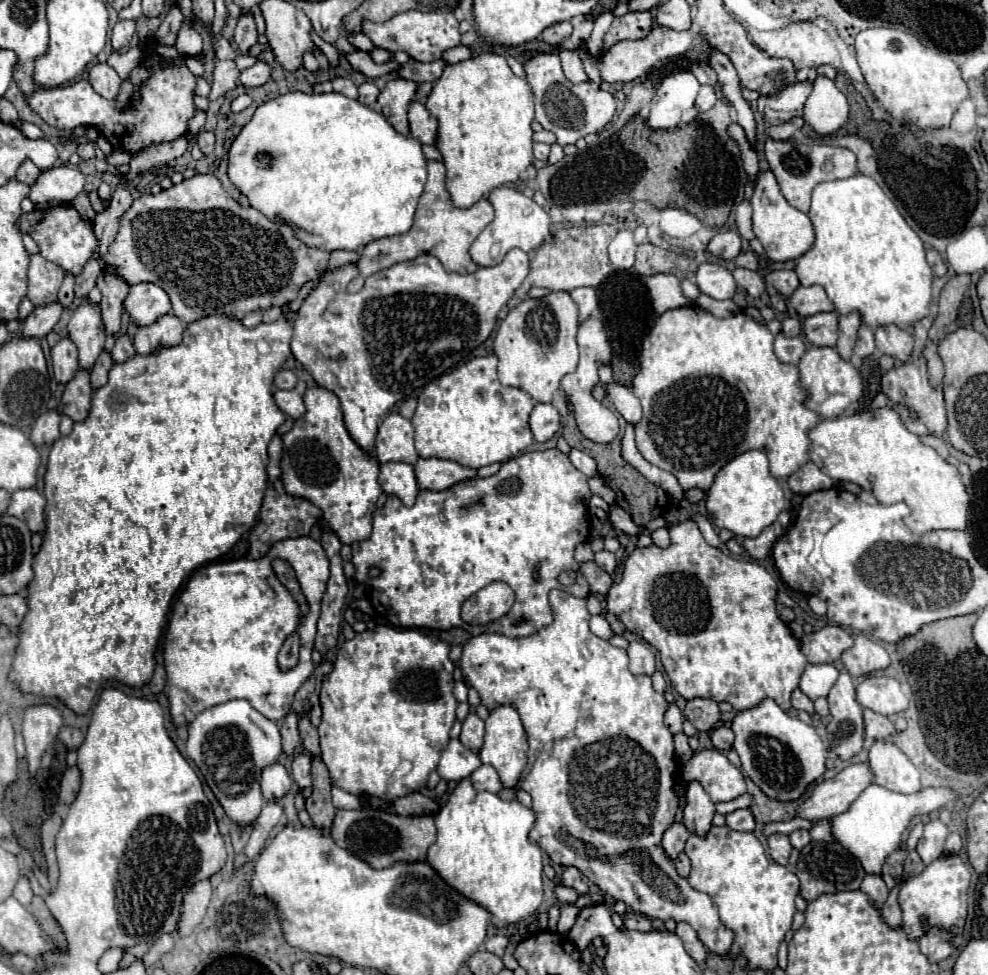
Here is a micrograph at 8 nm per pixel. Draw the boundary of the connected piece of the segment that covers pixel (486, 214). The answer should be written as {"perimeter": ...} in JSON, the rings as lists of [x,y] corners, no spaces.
{"perimeter":[[[427,161],[427,171],[429,171],[429,177],[427,177],[425,191],[423,191],[417,211],[415,211],[413,227],[405,235],[383,237],[383,239],[377,239],[377,241],[371,241],[369,245],[365,245],[359,253],[359,261],[355,263],[359,269],[359,279],[367,279],[369,275],[373,275],[381,269],[387,269],[395,263],[409,261],[423,253],[437,257],[449,273],[475,273],[477,271],[477,265],[471,261],[469,247],[477,239],[481,229],[485,229],[489,225],[489,221],[493,221],[491,203],[487,199],[481,199],[481,201],[477,201],[477,205],[473,205],[469,209],[453,207],[449,193],[445,189],[445,165],[441,161]]]}

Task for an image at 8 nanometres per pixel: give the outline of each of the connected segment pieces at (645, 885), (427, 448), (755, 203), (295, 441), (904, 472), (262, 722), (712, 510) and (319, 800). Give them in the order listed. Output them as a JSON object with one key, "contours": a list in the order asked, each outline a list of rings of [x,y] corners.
{"contours":[[[[553,589],[549,593],[549,605],[553,609],[553,623],[547,625],[545,629],[537,631],[535,635],[529,635],[529,637],[521,637],[521,639],[511,639],[511,637],[505,637],[505,635],[499,635],[499,633],[481,633],[477,637],[471,637],[465,645],[463,645],[463,655],[459,659],[459,667],[463,671],[463,681],[469,683],[471,687],[477,689],[479,697],[481,697],[481,703],[493,711],[495,705],[513,705],[523,721],[523,727],[525,727],[525,733],[527,733],[527,741],[529,741],[529,761],[527,763],[533,763],[529,767],[529,771],[525,773],[525,777],[519,781],[519,787],[525,789],[531,799],[533,799],[533,811],[535,811],[535,825],[529,833],[529,839],[539,845],[555,863],[559,865],[573,865],[577,867],[591,883],[595,883],[605,895],[613,897],[615,901],[623,901],[631,911],[637,911],[641,915],[647,915],[651,919],[661,919],[661,921],[667,921],[667,919],[675,919],[677,923],[679,921],[685,921],[689,923],[699,939],[703,941],[703,945],[711,951],[711,953],[717,953],[717,955],[725,955],[733,943],[733,937],[735,933],[729,931],[727,927],[723,927],[723,923],[719,921],[719,915],[717,915],[717,905],[713,903],[713,899],[701,891],[695,891],[685,877],[679,877],[677,871],[675,871],[675,863],[669,861],[667,853],[663,851],[661,847],[661,837],[665,833],[665,829],[673,823],[675,819],[675,809],[677,809],[677,795],[675,795],[675,771],[677,771],[677,761],[675,761],[675,747],[673,747],[673,735],[671,731],[663,725],[663,713],[667,709],[667,701],[663,699],[661,693],[657,693],[653,687],[651,687],[651,677],[647,675],[633,675],[629,669],[627,669],[627,651],[625,649],[619,649],[619,647],[613,647],[609,641],[605,639],[599,639],[595,637],[591,631],[589,631],[589,611],[587,611],[587,601],[581,599],[581,597],[575,597],[571,593],[565,593],[565,591],[559,591],[559,589]]],[[[497,355],[475,357],[447,375],[431,381],[419,395],[419,407],[411,419],[415,427],[415,449],[421,457],[439,457],[451,459],[459,465],[479,469],[491,463],[503,463],[521,455],[531,443],[533,435],[529,429],[529,413],[535,401],[521,389],[505,387],[497,377]]],[[[771,169],[757,173],[755,193],[751,197],[751,207],[753,207],[755,237],[759,239],[759,243],[763,245],[763,249],[771,261],[781,261],[781,263],[795,261],[811,249],[811,245],[815,241],[811,219],[805,213],[801,213],[797,207],[787,203]]],[[[319,385],[307,387],[303,401],[307,409],[305,415],[281,437],[283,455],[279,467],[285,491],[293,493],[293,497],[313,501],[313,505],[321,509],[321,521],[317,521],[317,525],[333,529],[343,545],[365,541],[371,533],[371,515],[381,495],[377,481],[379,465],[349,437],[343,425],[339,399],[333,391]]],[[[877,409],[877,411],[863,411],[849,417],[839,417],[831,421],[819,421],[819,425],[809,431],[811,461],[827,473],[835,481],[851,481],[859,487],[873,491],[881,505],[893,503],[907,503],[911,513],[905,517],[905,525],[917,535],[929,533],[935,529],[965,529],[967,527],[967,509],[969,509],[969,495],[967,487],[961,483],[957,467],[949,465],[945,459],[937,455],[935,449],[923,445],[917,435],[909,433],[899,419],[895,409]]],[[[233,699],[205,709],[195,717],[195,721],[189,723],[185,753],[203,773],[227,817],[239,827],[255,825],[263,807],[263,795],[259,787],[261,769],[265,765],[273,765],[281,755],[279,727],[255,711],[249,701]]],[[[747,451],[729,461],[715,477],[715,483],[707,491],[707,513],[715,527],[729,529],[739,537],[757,537],[765,527],[777,521],[785,509],[783,491],[769,473],[769,461],[763,451]]],[[[315,757],[313,761],[313,795],[305,801],[307,813],[317,829],[321,829],[325,835],[329,833],[329,827],[335,817],[335,807],[331,803],[331,781],[329,771],[325,763]]]]}

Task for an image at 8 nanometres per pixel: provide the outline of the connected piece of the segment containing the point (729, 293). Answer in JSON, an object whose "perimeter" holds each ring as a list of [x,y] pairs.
{"perimeter":[[[705,263],[697,269],[695,283],[701,293],[713,297],[713,299],[731,299],[737,291],[737,283],[733,275],[717,265],[717,263]]]}

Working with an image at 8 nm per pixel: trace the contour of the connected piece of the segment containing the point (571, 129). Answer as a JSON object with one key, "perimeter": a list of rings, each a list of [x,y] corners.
{"perimeter":[[[537,53],[525,65],[527,81],[535,95],[535,119],[551,133],[555,133],[561,147],[575,143],[581,137],[601,131],[615,115],[615,97],[597,85],[571,83],[561,69],[561,59],[557,53]]]}

